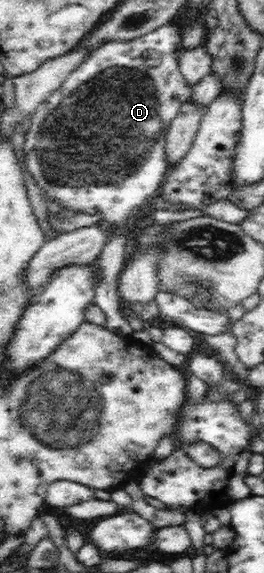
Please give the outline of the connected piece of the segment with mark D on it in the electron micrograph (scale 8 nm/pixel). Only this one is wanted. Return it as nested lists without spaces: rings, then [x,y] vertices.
[[[170,21],[143,36],[125,41],[107,41],[93,49],[88,57],[69,73],[64,83],[55,89],[29,116],[25,126],[23,162],[40,186],[49,191],[67,209],[87,215],[99,215],[97,226],[117,229],[96,258],[101,284],[96,290],[96,304],[105,313],[104,327],[122,335],[135,335],[132,324],[121,316],[118,278],[128,255],[127,242],[131,234],[128,225],[141,204],[157,195],[165,184],[169,163],[165,157],[165,135],[171,121],[188,100],[192,85],[180,73],[179,56],[183,54],[181,26]]]

